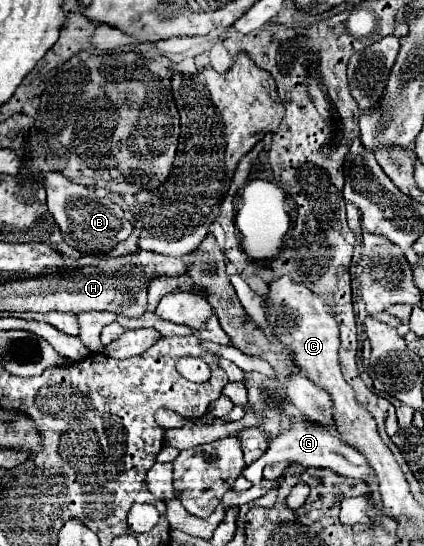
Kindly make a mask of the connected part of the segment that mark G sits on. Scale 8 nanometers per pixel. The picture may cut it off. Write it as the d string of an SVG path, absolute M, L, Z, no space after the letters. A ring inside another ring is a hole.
M290 417L288 421L288 427L286 431L282 431L268 447L268 451L258 459L254 461L252 465L248 465L244 469L244 477L250 481L250 483L258 483L262 479L262 469L270 463L278 463L278 461L286 461L286 463L298 463L298 465L304 465L304 467L326 467L326 469L332 469L334 473L338 475L344 475L344 477L358 477L358 479L364 479L366 483L370 483L374 487L374 473L370 471L366 459L354 451L352 447L344 445L340 441L340 437L334 435L332 429L320 425L320 423L314 423L314 421L308 421L304 417Z

